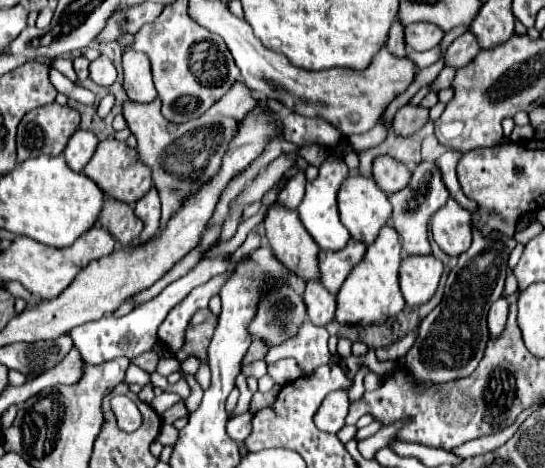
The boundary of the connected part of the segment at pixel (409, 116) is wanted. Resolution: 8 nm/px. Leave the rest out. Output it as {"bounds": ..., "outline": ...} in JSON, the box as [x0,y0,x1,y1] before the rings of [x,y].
{"bounds":[392,104,428,136],"outline":[[[406,104],[402,106],[392,120],[392,130],[400,136],[410,136],[412,132],[420,130],[428,120],[428,110],[422,106],[414,106],[414,104]]]}

